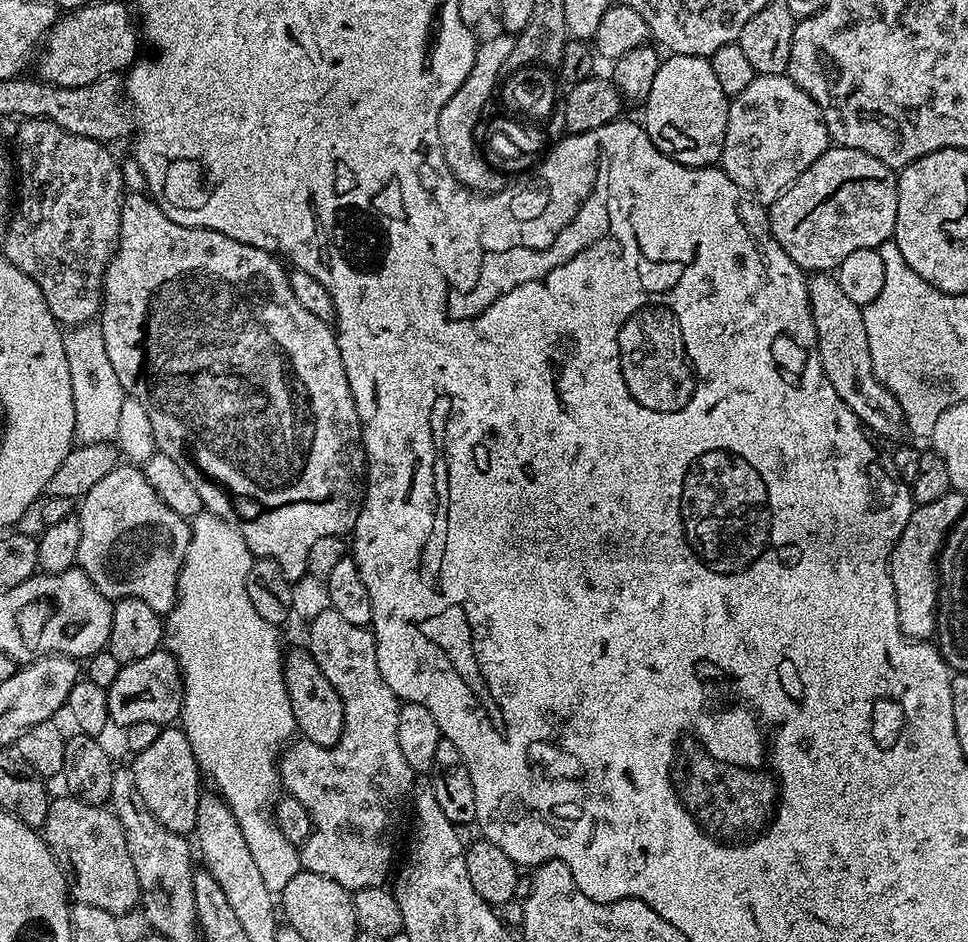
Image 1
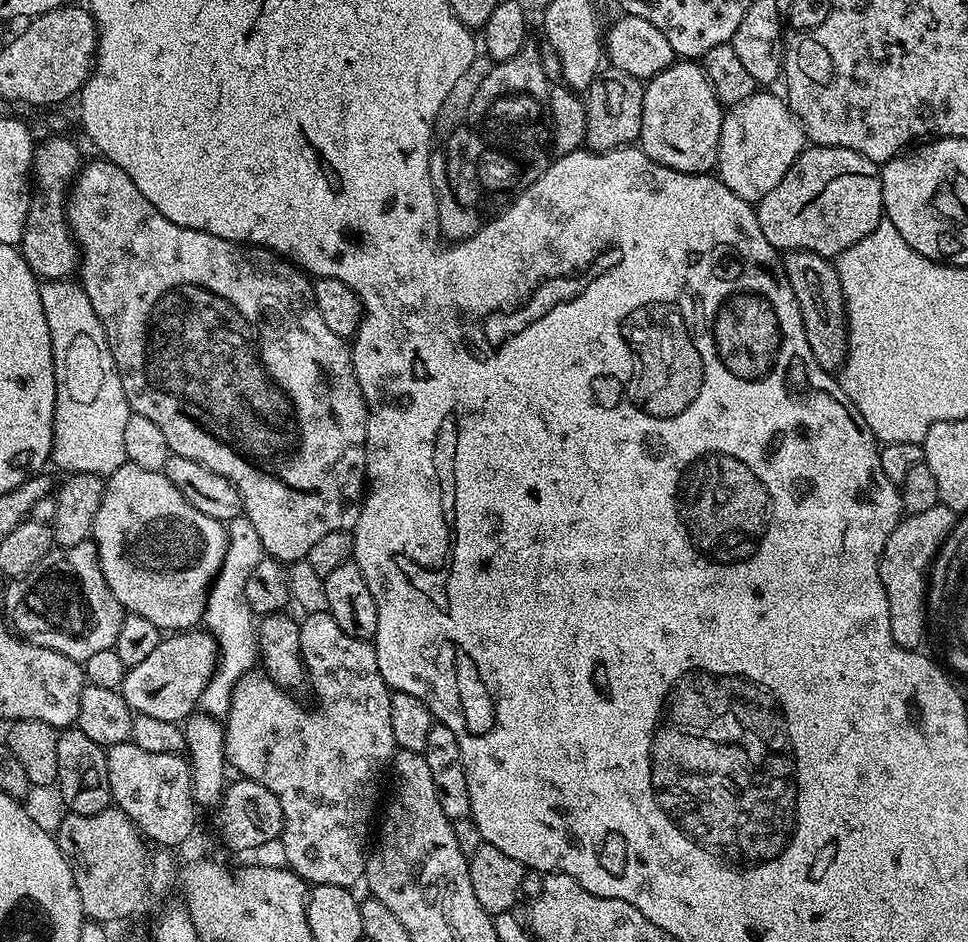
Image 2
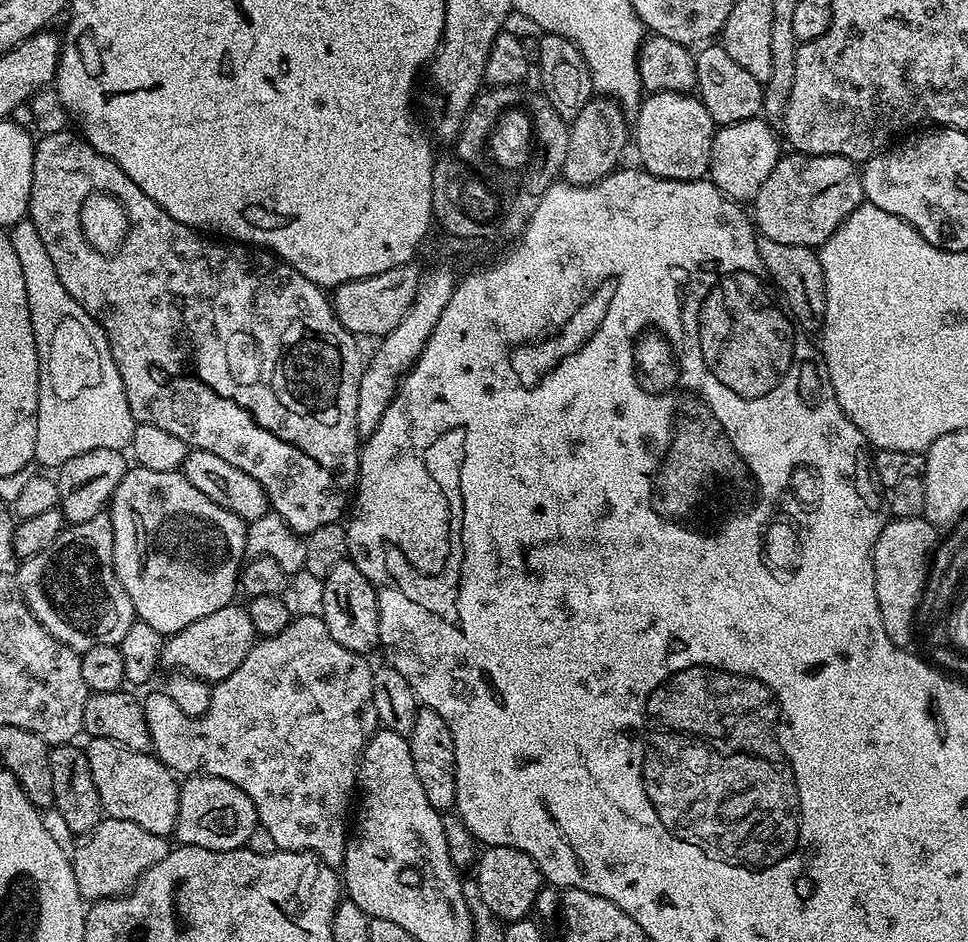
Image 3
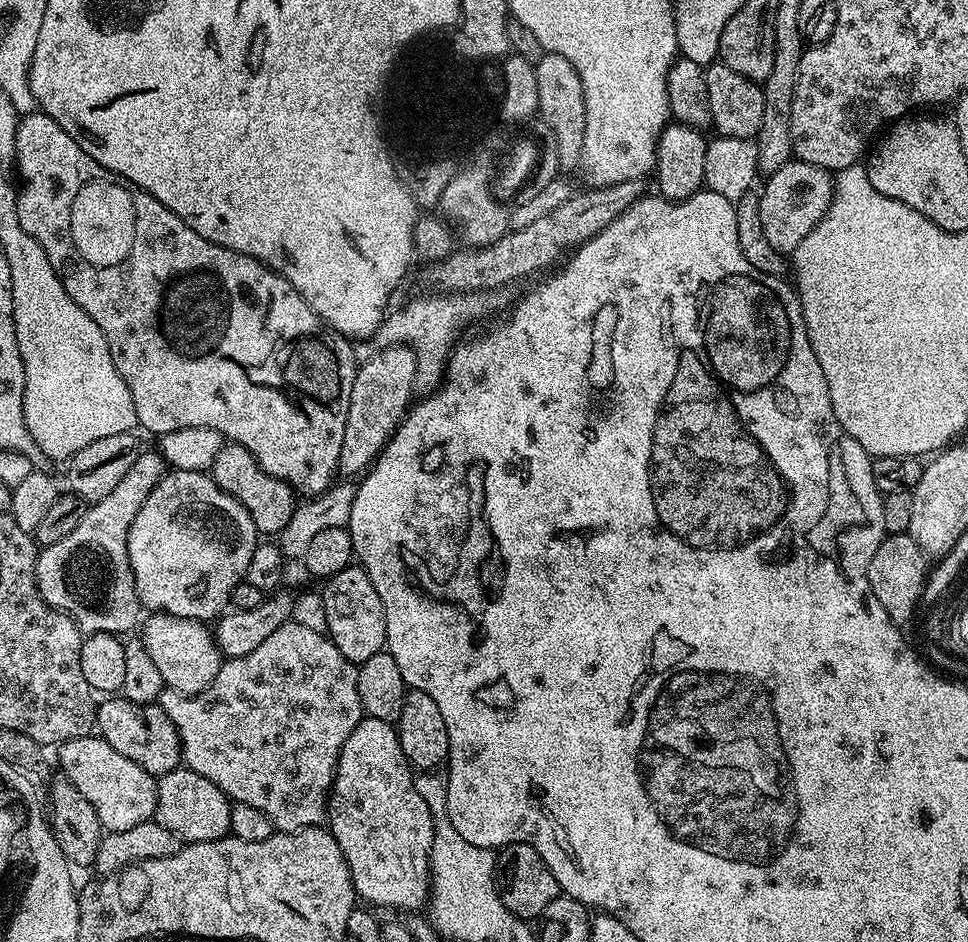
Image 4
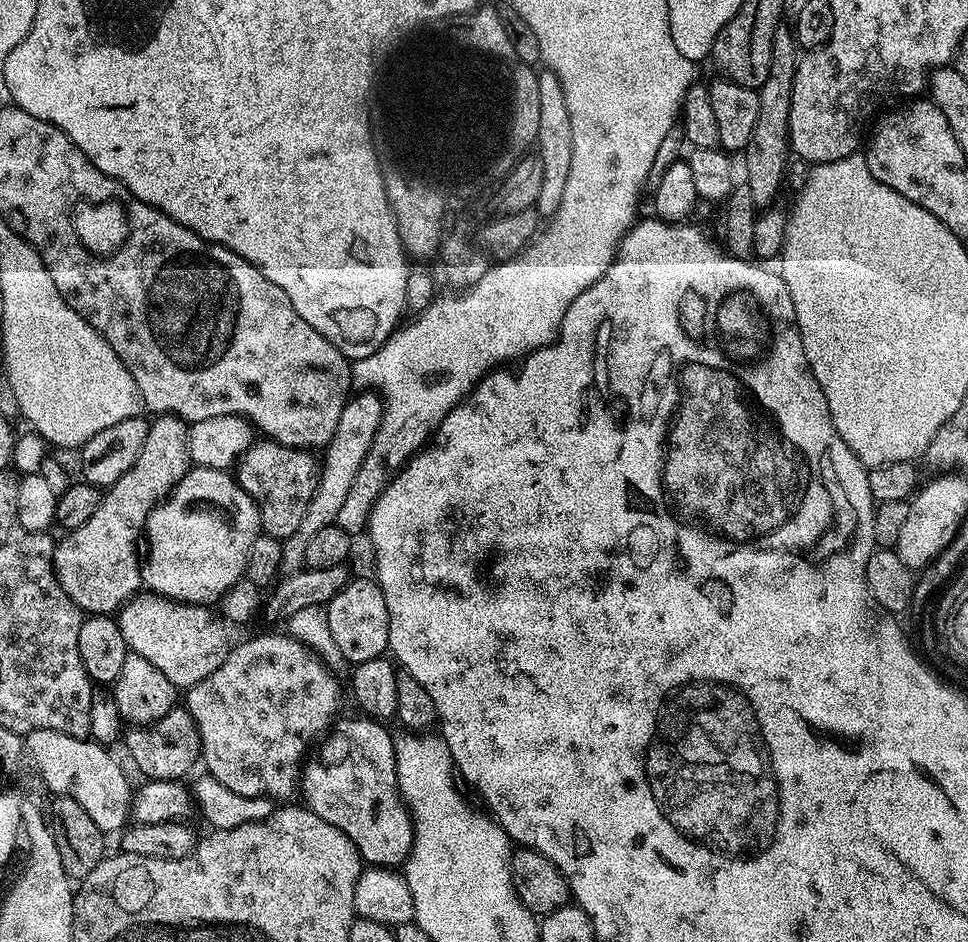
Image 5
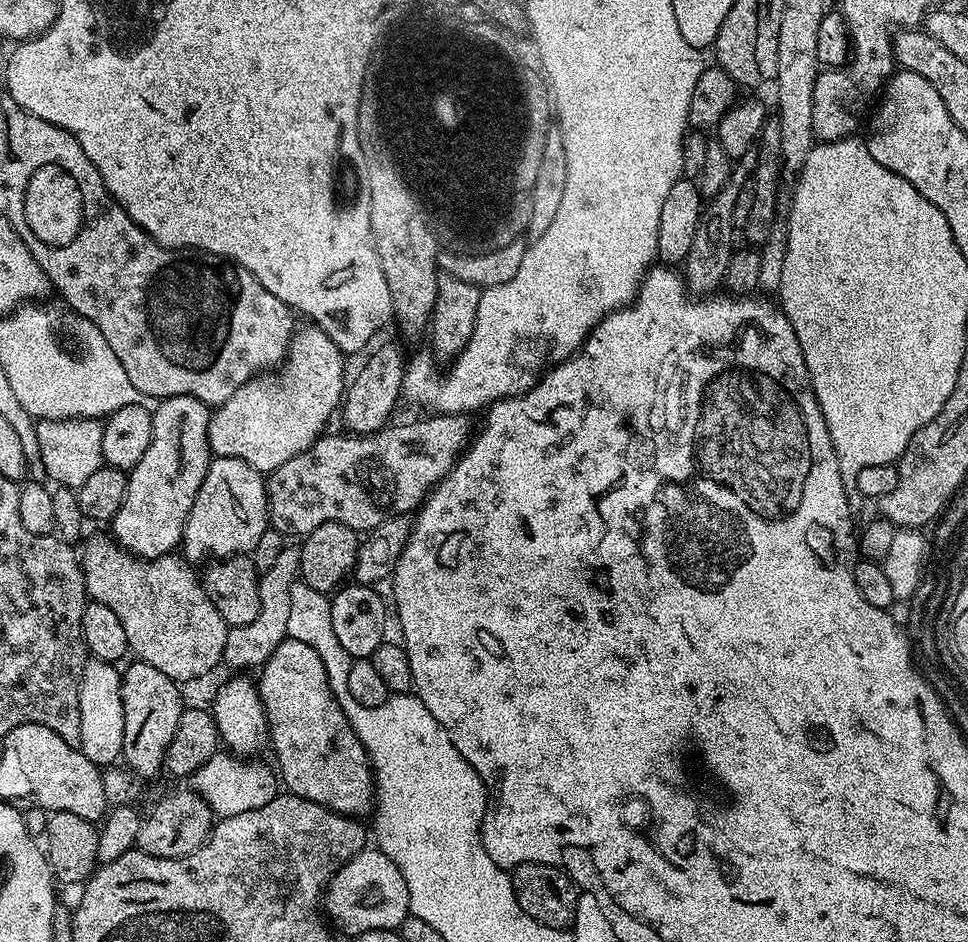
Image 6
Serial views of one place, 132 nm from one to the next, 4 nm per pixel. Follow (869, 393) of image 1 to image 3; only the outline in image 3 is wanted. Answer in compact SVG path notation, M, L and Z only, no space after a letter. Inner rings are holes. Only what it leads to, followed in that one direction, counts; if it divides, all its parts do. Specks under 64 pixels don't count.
M760 236L756 241L758 254L768 271L768 279L782 293L782 299L800 327L812 334L824 322L826 314L826 278L822 274L822 262L817 249L806 246L790 246L786 242L774 242L774 238Z

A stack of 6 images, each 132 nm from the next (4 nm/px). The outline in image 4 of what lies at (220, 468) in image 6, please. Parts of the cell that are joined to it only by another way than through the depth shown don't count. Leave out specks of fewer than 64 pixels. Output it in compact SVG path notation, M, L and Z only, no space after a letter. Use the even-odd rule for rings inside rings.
M190 470L165 471L164 476L152 490L146 502L142 502L142 510L138 510L138 518L130 526L128 535L128 557L130 558L130 570L134 574L134 586L141 605L153 613L165 612L178 618L190 618L201 622L212 622L217 619L229 607L232 599L232 591L241 584L246 574L246 566L250 566L250 554L254 554L258 543L258 533L250 514L230 494L226 494L215 484L208 472L191 472Z

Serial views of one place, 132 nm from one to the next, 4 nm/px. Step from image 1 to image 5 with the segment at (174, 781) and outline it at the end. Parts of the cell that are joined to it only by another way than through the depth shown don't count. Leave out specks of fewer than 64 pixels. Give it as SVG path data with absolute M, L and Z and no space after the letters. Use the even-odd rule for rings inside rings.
M34 730L26 736L26 756L34 767L40 771L44 784L52 796L69 796L90 814L90 819L106 834L119 833L129 823L132 809L133 785L128 785L128 776L120 769L120 764L108 753L109 749L103 744L89 738L79 740L70 734L62 734L58 730Z

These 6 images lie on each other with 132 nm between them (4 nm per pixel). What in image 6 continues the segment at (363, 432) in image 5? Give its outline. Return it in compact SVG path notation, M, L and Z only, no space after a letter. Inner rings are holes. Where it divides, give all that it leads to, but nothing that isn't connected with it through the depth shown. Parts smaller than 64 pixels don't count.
M285 546L282 554L270 570L260 573L260 585L258 586L258 598L260 609L258 618L246 626L229 628L226 634L226 646L224 647L223 663L229 664L232 670L248 670L244 668L259 669L278 650L278 646L287 637L286 622L290 615L290 586L298 583L300 574L300 549L296 546Z

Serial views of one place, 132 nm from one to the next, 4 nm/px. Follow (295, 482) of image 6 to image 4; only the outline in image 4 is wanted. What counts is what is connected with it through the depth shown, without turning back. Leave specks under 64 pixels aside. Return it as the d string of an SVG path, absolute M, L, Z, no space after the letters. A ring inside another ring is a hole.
M226 442L218 450L218 458L214 458L210 469L210 475L215 484L226 494L230 494L250 514L257 533L264 538L279 537L280 531L290 522L292 512L296 509L298 500L292 491L292 487L262 470L250 454L241 444Z

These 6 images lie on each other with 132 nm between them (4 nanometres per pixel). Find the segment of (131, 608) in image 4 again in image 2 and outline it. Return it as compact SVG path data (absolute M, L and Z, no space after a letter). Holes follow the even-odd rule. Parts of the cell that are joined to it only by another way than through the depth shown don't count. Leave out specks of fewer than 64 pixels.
M90 538L78 542L78 546L53 547L52 552L46 554L46 558L38 562L38 566L34 566L34 570L24 576L15 577L9 584L12 585L4 592L2 616L28 643L37 644L40 648L58 650L58 654L66 654L81 662L90 658L90 654L98 654L98 650L106 650L115 645L126 613L114 598L114 594L110 594L110 586L106 586L96 543Z

